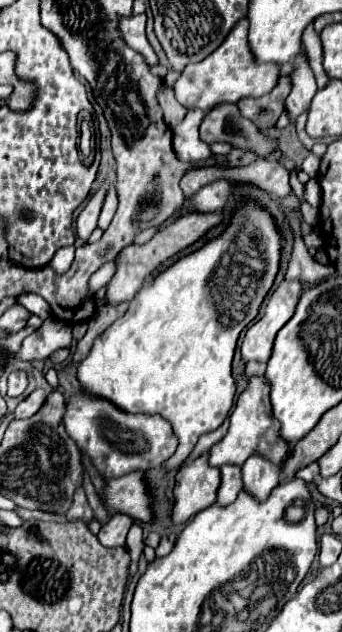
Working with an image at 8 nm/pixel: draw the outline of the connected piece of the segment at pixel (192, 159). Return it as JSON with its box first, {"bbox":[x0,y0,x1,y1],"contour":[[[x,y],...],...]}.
{"bbox":[172,109,212,163],"contour":[[[198,109],[188,111],[184,121],[178,123],[176,129],[172,129],[176,157],[184,163],[202,163],[204,159],[212,157],[210,145],[204,145],[198,137],[198,127],[200,127],[202,119],[204,119],[202,111],[198,111]]]}

